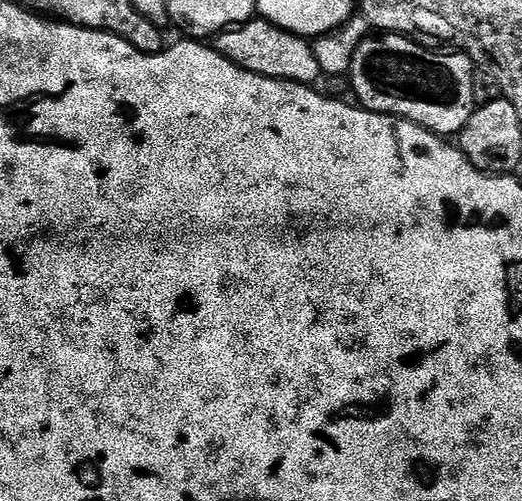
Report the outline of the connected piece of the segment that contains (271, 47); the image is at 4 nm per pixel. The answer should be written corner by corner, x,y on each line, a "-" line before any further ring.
250,21
240,24
236,29
221,32
216,36
215,49
236,67
242,67
245,71
261,75
265,79
297,81
308,67
313,69
317,66
310,44
306,40
276,30
264,21

